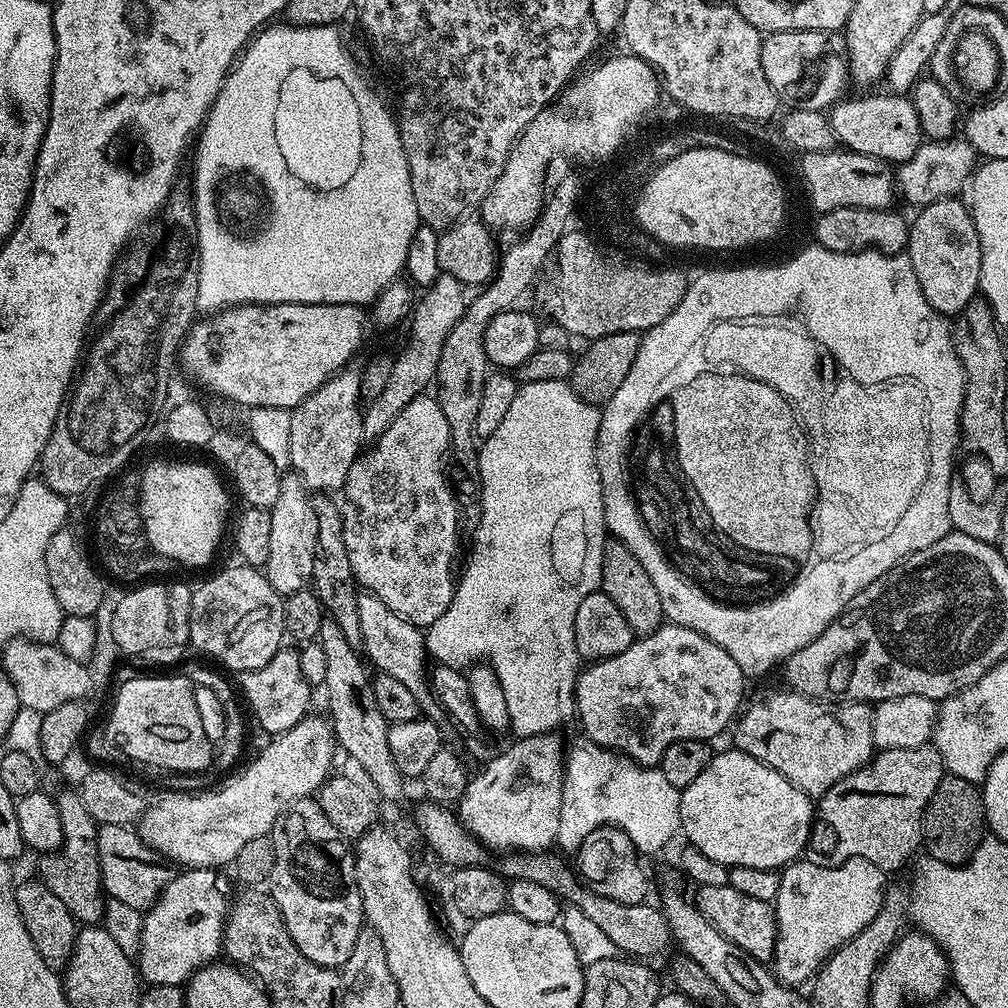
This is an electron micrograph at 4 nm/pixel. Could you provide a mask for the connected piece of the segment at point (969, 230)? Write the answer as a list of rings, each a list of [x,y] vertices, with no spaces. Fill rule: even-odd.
[[[960,198],[934,201],[921,207],[916,217],[911,217],[908,226],[908,247],[906,255],[914,266],[914,274],[918,274],[918,286],[922,286],[922,294],[934,310],[938,310],[946,318],[955,318],[963,312],[971,300],[977,299],[980,290],[980,267],[982,266],[982,246],[978,242],[978,230],[972,221],[972,214],[967,203]]]

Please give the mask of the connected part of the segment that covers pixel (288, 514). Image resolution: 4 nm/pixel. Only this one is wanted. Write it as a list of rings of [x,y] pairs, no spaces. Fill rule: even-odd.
[[[295,474],[281,475],[278,500],[270,511],[270,558],[266,558],[262,571],[270,586],[274,586],[281,597],[286,597],[311,585],[318,546],[318,518],[308,489]]]

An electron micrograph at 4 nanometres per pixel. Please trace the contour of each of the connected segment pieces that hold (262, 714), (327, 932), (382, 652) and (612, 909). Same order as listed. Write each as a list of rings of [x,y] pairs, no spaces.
[[[282,646],[278,650],[278,654],[274,654],[274,658],[270,658],[270,662],[266,662],[266,666],[262,666],[258,670],[250,670],[239,677],[241,688],[239,691],[242,696],[242,691],[244,691],[244,696],[248,699],[248,704],[252,707],[252,712],[256,715],[261,730],[268,732],[267,734],[279,734],[298,726],[298,722],[309,715],[311,709],[308,707],[312,704],[313,685],[308,684],[306,678],[302,678],[302,665],[298,662],[299,651],[295,647],[288,647]]]
[[[316,798],[294,802],[281,814],[278,822],[274,822],[270,835],[274,846],[270,895],[282,914],[286,930],[290,930],[290,938],[294,938],[294,946],[298,946],[298,950],[318,966],[343,969],[346,958],[350,958],[354,950],[354,941],[366,924],[353,845],[347,836],[340,833],[338,826],[322,814],[322,806]]]
[[[373,592],[359,593],[358,622],[362,622],[362,652],[367,663],[372,663],[377,673],[398,678],[398,682],[402,682],[402,686],[406,686],[406,690],[414,694],[425,717],[439,717],[441,706],[428,686],[430,657],[428,647],[424,644],[424,632],[406,618],[394,614],[394,610],[390,610],[390,606],[386,606],[386,602],[382,602],[382,598],[378,598]]]
[[[542,851],[505,855],[501,859],[504,861],[498,866],[498,872],[508,880],[538,882],[538,886],[553,892],[558,901],[582,911],[610,938],[610,941],[614,942],[617,953],[650,960],[650,957],[660,955],[667,950],[668,944],[670,946],[673,943],[672,931],[668,928],[664,913],[659,907],[651,908],[651,903],[648,902],[623,904],[597,896],[581,883],[577,873],[569,865],[568,869],[558,857],[548,855],[552,854]]]

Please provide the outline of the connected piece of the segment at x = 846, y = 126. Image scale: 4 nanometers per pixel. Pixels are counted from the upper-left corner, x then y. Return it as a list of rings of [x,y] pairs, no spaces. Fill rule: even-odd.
[[[904,94],[888,96],[860,96],[857,100],[841,99],[827,113],[837,141],[847,151],[886,160],[893,166],[911,158],[922,143],[918,114],[911,99]]]

